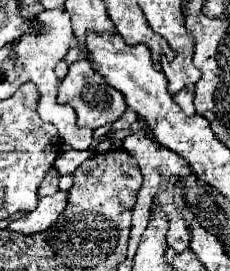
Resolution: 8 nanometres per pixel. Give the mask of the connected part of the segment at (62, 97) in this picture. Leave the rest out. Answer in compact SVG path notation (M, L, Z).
M77 60L69 66L67 76L61 80L59 84L59 92L57 92L57 102L59 104L69 104L71 108L75 108L77 114L77 126L83 128L93 128L97 130L99 126L109 126L113 124L125 110L127 104L121 96L121 92L117 92L115 88L111 88L101 76L99 72L93 70L89 60Z

